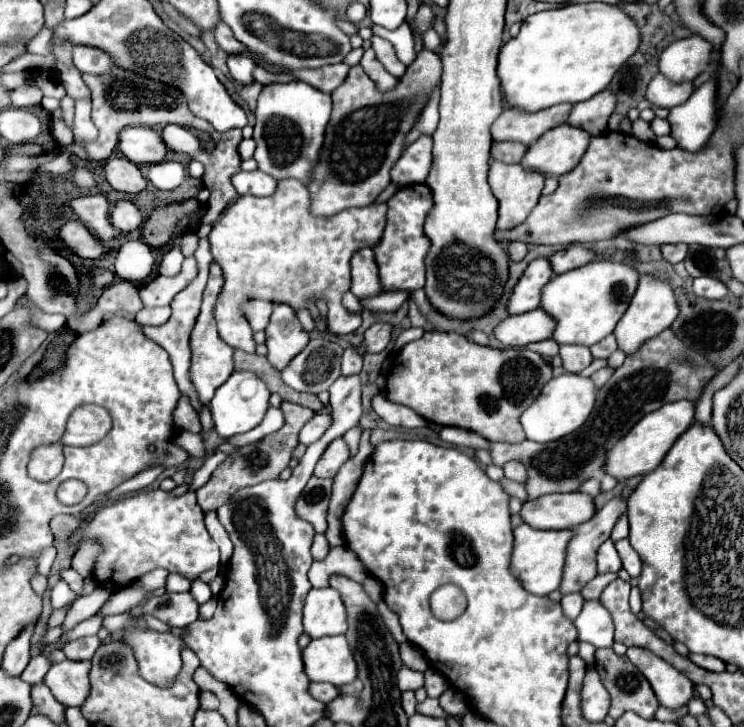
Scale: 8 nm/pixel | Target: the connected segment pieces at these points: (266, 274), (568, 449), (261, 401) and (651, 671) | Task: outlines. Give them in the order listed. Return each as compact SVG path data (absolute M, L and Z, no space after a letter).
M279 181L277 191L269 197L253 197L253 195L243 195L239 199L235 199L235 203L231 203L223 215L219 217L219 221L213 225L211 233L209 233L209 245L211 245L211 255L213 261L221 265L223 269L223 291L217 297L215 303L215 321L217 321L217 329L221 339L235 347L235 349L243 349L247 353L255 351L255 341L253 341L253 331L249 329L247 319L241 315L239 305L245 299L267 299L267 301L277 301L277 303L285 303L293 309L299 307L307 307L309 301L315 301L319 297L327 299L327 321L329 321L329 331L335 335L347 335L357 331L357 327L361 325L361 315L359 313L351 313L343 307L341 297L343 293L351 286L351 269L349 259L351 255L361 249L361 247L373 247L383 233L385 227L385 211L387 205L369 205L369 207L353 207L347 209L335 217L329 219L315 219L313 215L309 215L309 191L301 181Z
M669 329L659 333L653 341L647 341L641 351L633 357L627 357L625 363L615 369L611 379L597 391L595 409L589 419L573 431L571 435L553 441L553 443L535 443L523 441L521 445L491 443L489 455L493 465L505 465L507 461L519 459L527 469L531 467L531 499L537 499L547 493L567 493L575 491L581 481L589 479L605 463L605 453L619 441L643 415L659 409L665 403L673 401L695 401L705 383L717 375L717 369L709 365L699 353L687 349L681 339L677 339Z
M235 371L229 381L225 381L217 391L215 397L209 403L211 415L213 415L213 423L215 423L215 431L221 437L231 437L237 433L245 433L249 429L253 429L255 425L261 423L267 407L269 407L269 391L265 387L265 383L249 371Z
M629 647L627 657L649 679L661 705L679 709L693 697L693 683L685 675L677 673L677 669L673 669L667 661L649 653L649 649Z

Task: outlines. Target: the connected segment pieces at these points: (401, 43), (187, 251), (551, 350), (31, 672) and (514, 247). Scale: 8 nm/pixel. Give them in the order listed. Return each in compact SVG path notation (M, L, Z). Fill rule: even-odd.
M407 23L399 25L395 31L387 31L383 27L377 27L373 25L373 33L391 41L391 45L395 47L395 53L399 57L401 63L405 65L411 65L415 61L415 49L413 49L413 33L411 33L411 27Z
M195 231L183 235L183 239L181 239L181 253L185 257L191 257L195 253L195 249L197 249L197 243L199 243L199 237L197 237Z
M547 339L547 341L541 341L541 343L531 343L531 345L527 345L527 349L537 351L543 357L553 357L553 355L559 353L559 345L553 339Z
M53 651L51 655L43 655L41 653L41 655L37 655L37 657L33 657L29 661L25 671L21 673L21 679L29 681L29 683L37 683L37 681L41 681L45 677L45 673L49 671L51 665L55 665L57 661L63 661L63 659L65 659L63 651Z
M513 241L513 243L509 243L507 253L509 253L509 259L511 261L521 261L527 255L527 245L525 243L519 243L519 241Z

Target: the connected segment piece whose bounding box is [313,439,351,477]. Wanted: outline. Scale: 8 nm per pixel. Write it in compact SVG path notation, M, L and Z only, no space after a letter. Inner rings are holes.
M337 439L337 441L331 441L325 449L325 453L321 455L321 459L317 461L317 467L315 467L315 473L317 477L335 477L339 467L351 457L351 451L349 447L345 445L343 439Z

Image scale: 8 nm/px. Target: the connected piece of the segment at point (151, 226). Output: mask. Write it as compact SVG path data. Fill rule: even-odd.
M187 199L187 201L181 201L181 203L171 203L171 205L165 205L165 207L157 207L141 227L143 241L151 247L165 245L171 239L175 223L181 221L183 217L189 217L191 221L195 221L197 211L199 211L199 201L197 199Z

